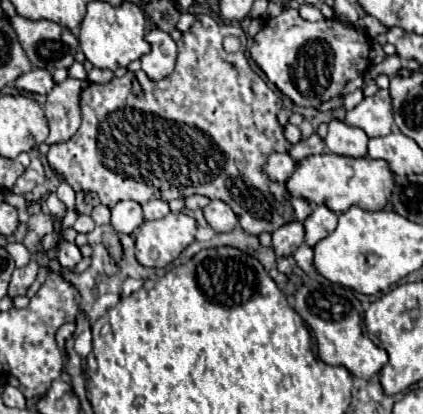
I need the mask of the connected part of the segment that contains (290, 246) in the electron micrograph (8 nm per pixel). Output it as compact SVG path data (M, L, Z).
M289 222L273 232L273 250L277 256L291 256L305 242L301 222Z

